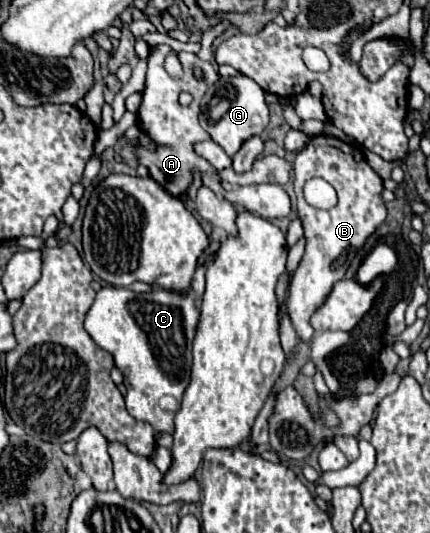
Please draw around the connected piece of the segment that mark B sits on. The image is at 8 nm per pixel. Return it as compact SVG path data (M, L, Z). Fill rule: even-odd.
M325 134L313 136L307 142L307 146L297 154L293 172L295 172L297 208L299 208L299 216L303 218L307 248L291 280L289 298L287 298L287 314L297 332L297 338L301 342L309 342L313 338L313 326L309 324L309 318L327 300L329 292L333 290L333 284L345 276L345 270L349 262L353 260L353 256L357 254L357 250L375 232L375 228L386 219L387 208L381 197L384 189L383 179L367 164L365 156L357 148L337 138L331 138ZM315 176L327 180L335 188L339 196L339 202L335 208L319 210L305 202L303 184Z

